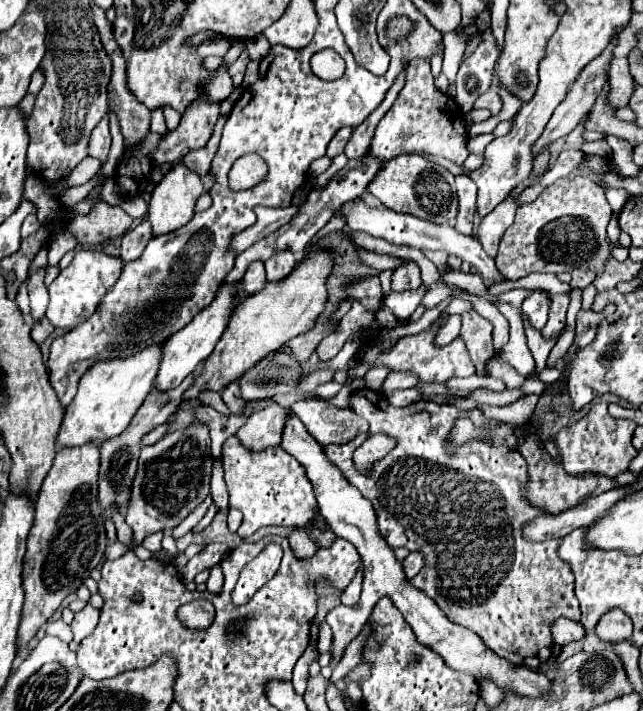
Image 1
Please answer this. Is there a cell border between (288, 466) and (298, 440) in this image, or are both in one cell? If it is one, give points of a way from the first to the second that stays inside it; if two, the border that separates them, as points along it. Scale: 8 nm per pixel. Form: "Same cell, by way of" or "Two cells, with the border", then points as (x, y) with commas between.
Two cells, with the border (279, 446), (285, 449), (292, 457), (295, 457), (300, 465), (305, 467), (305, 474), (307, 474), (310, 483), (312, 483), (319, 512)

